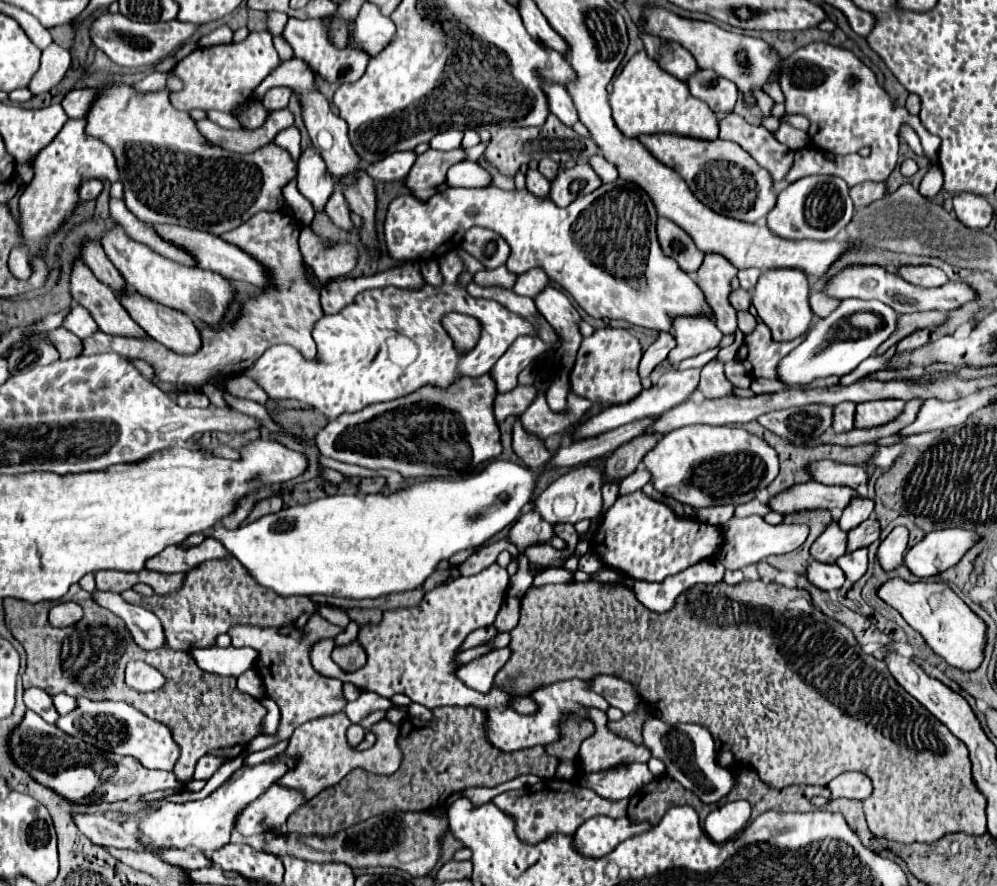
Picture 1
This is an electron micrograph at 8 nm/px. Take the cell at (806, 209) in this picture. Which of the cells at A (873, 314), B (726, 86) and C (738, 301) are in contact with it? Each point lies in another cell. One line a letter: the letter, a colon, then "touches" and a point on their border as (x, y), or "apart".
A: apart
B: apart
C: apart

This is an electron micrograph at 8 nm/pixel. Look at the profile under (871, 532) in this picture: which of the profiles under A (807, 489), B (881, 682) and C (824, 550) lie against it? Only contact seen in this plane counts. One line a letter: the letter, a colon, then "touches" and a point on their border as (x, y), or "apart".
A: apart
B: apart
C: touches (846, 542)

